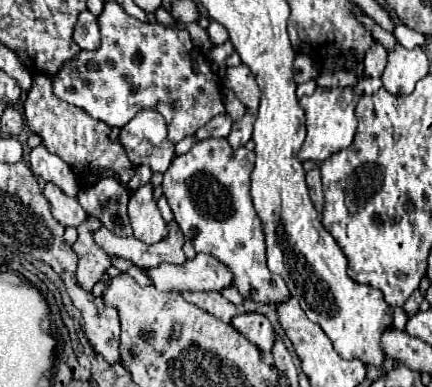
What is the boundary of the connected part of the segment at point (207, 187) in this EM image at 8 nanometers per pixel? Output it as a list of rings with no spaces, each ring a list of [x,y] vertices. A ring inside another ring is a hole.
[[[209,137],[207,141],[199,141],[191,147],[189,153],[179,155],[173,159],[171,167],[165,171],[163,177],[163,193],[169,201],[169,207],[175,215],[177,225],[181,227],[185,239],[189,239],[195,245],[197,253],[209,253],[217,257],[221,263],[225,263],[233,275],[235,283],[233,287],[245,297],[261,303],[281,303],[289,297],[289,291],[285,287],[285,281],[271,273],[265,263],[265,239],[263,239],[263,227],[255,213],[253,201],[251,201],[251,171],[255,167],[255,153],[245,147],[231,147],[225,137]]]

